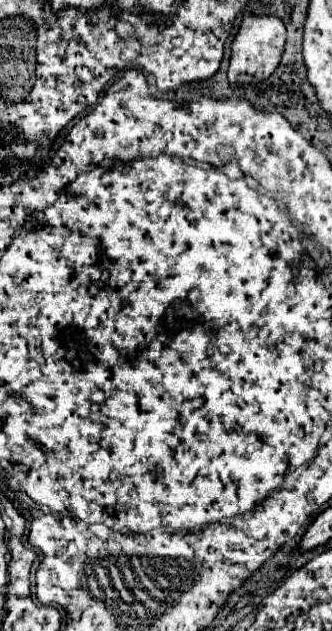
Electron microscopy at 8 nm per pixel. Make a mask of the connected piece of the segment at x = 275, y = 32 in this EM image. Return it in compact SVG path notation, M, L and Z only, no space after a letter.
M245 16L231 44L233 54L229 64L229 82L233 86L247 86L269 78L281 60L283 46L285 46L285 26L277 16Z

